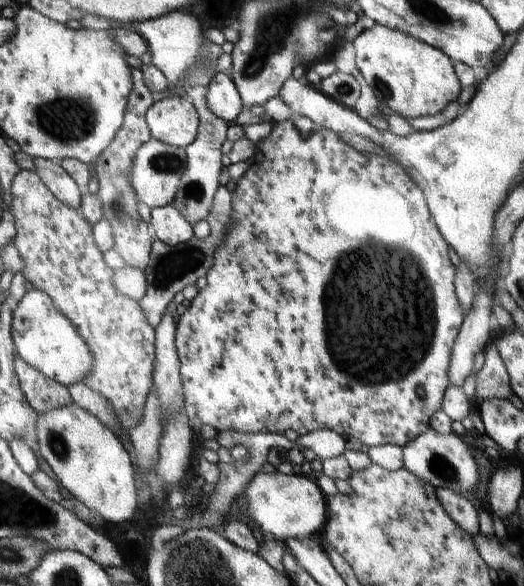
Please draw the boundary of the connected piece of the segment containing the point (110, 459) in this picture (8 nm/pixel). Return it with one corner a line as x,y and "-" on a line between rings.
74,402
39,415
37,443
60,484
88,509
94,509
110,523
124,523
134,517
138,509
136,467
118,436
94,415

